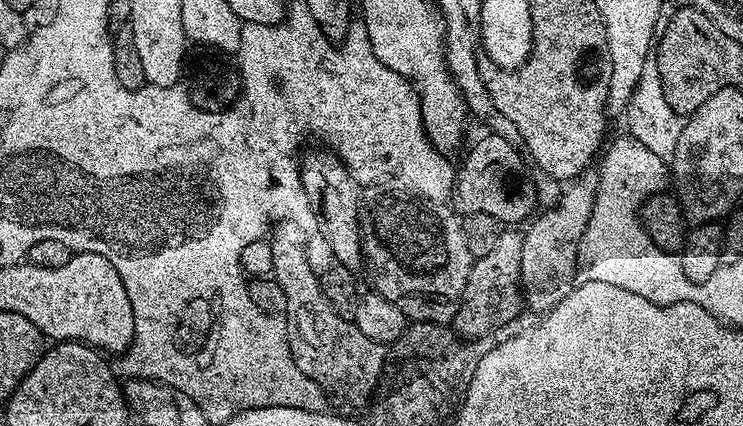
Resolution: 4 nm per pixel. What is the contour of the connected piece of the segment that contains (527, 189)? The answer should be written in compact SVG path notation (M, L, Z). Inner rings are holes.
M487 135L469 150L464 165L459 165L456 183L450 197L451 207L461 217L472 214L492 214L504 226L520 226L516 225L520 223L523 225L538 208L536 185L533 177L531 175L528 177L529 165L521 149L519 147L516 149L517 145L513 141L505 136Z

